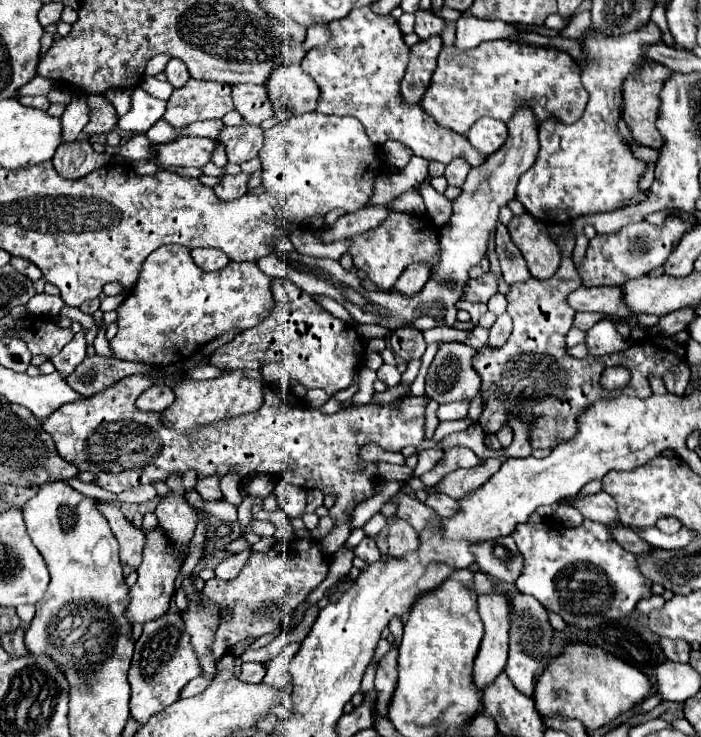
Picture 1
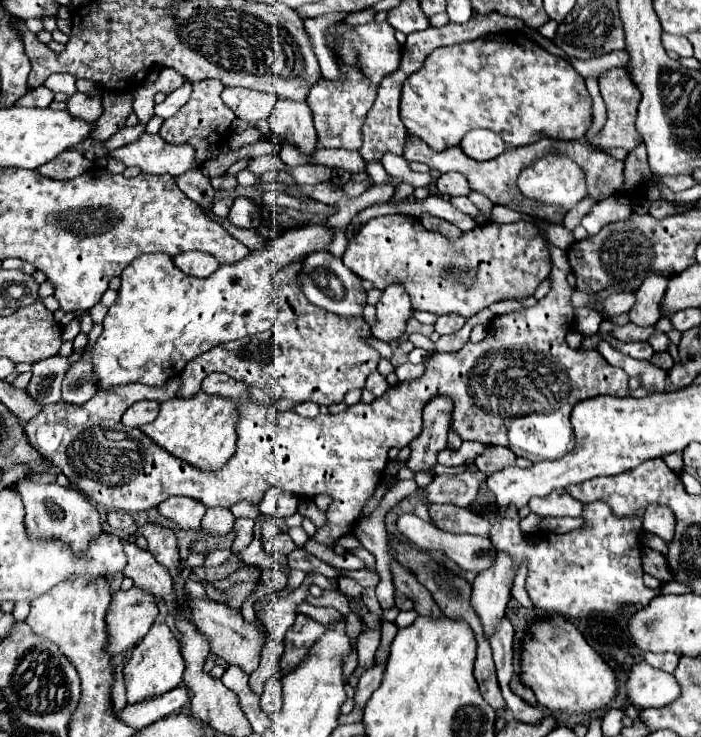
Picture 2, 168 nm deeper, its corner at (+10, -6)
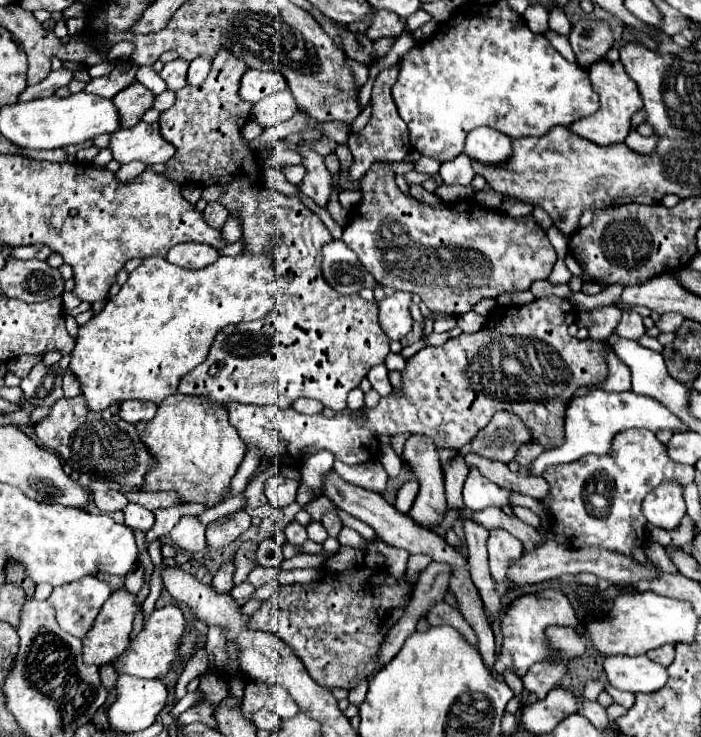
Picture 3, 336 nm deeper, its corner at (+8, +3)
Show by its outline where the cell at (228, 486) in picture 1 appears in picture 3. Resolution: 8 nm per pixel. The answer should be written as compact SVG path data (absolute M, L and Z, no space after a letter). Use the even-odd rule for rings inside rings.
M245 509L231 513L225 521L207 523L207 543L211 549L223 549L227 543L235 541L245 529L249 529L251 517Z

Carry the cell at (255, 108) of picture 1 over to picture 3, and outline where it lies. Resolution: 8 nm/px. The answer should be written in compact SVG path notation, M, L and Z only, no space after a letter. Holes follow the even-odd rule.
M245 71L239 85L239 97L251 105L259 103L263 97L273 95L277 91L287 89L287 81L281 73L261 73L261 71Z

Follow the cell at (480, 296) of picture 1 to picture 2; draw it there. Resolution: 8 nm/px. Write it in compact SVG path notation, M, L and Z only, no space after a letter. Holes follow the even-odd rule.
M391 214L371 218L361 230L349 240L343 254L343 264L355 272L359 278L369 280L375 288L385 290L393 282L401 282L411 296L413 310L441 314L461 314L469 318L479 310L487 308L493 302L505 298L529 298L535 294L537 286L551 274L551 254L547 242L539 234L539 228L533 222L511 222L511 224L483 224L469 232L463 232L461 238L449 240L439 232L427 230L419 218L407 214Z

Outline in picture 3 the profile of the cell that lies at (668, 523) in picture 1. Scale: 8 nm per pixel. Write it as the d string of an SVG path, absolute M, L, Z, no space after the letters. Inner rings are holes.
M667 481L667 485L659 485L657 489L653 489L643 501L643 515L649 523L661 529L679 527L681 519L685 517L683 487Z

